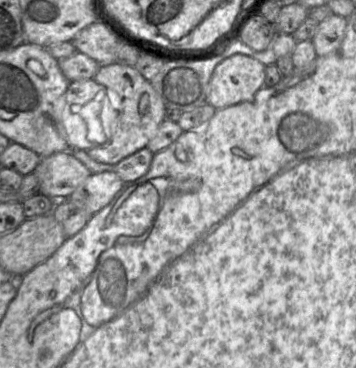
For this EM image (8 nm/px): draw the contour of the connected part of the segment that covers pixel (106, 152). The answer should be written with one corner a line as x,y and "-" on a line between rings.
117,63
100,65
93,79
106,88
110,105
105,106
102,119
105,123
107,115
110,133
104,136
104,141
98,147
87,150
87,153
97,162
116,165
148,145
165,120
166,108
151,82
135,67

